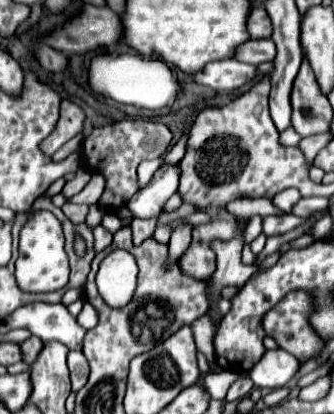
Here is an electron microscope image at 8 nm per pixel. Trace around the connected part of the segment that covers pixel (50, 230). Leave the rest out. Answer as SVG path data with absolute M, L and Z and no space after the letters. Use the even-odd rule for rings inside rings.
M40 211L36 213L26 227L20 231L19 257L16 261L16 283L22 291L30 291L30 293L46 293L46 291L58 291L62 287L66 287L68 283L68 255L64 251L64 235L62 235L62 225L58 223L58 219L48 213L48 211Z

